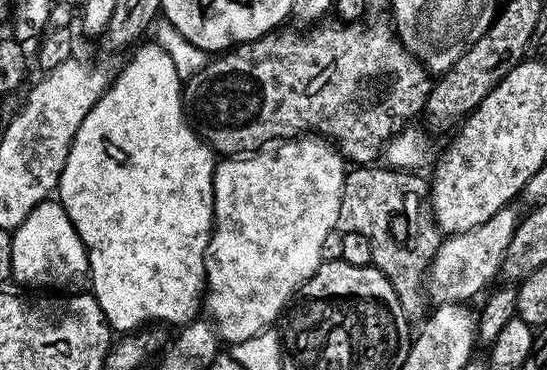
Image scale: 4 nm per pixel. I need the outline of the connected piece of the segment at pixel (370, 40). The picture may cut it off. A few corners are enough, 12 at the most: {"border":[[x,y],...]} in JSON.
{"border":[[391,25],[241,42],[182,86],[220,156],[372,164],[430,75]]}

